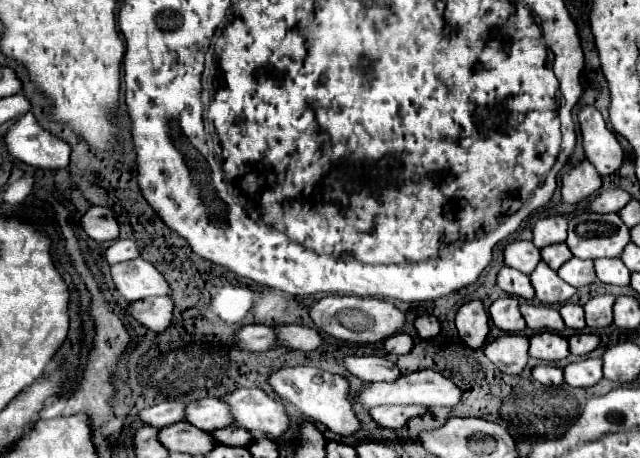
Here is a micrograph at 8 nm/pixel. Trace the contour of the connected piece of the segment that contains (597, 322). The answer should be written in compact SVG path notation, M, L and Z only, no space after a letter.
M600 294L590 298L584 304L586 312L586 324L590 328L606 328L612 324L612 306L614 306L614 296L612 294Z

